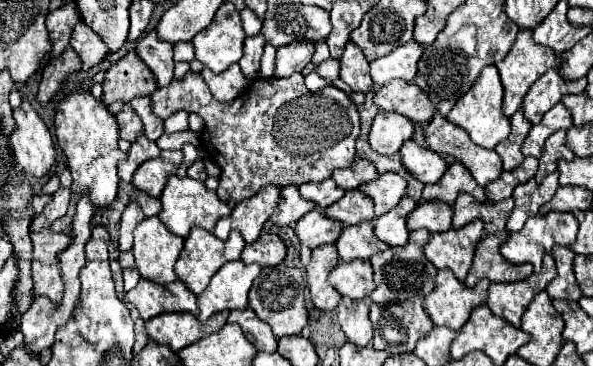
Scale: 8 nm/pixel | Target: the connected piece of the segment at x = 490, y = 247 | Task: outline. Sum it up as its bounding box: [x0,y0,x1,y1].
[464,231,532,287]

